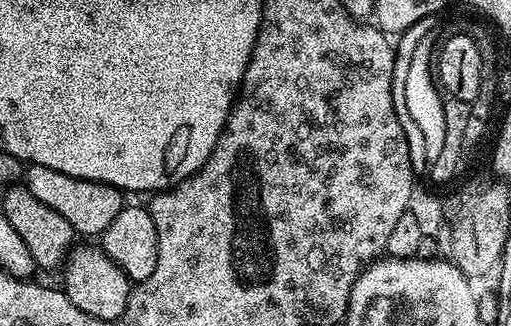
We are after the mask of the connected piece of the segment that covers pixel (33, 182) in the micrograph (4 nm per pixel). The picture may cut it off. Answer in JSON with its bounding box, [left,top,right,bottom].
[24,165,124,236]

